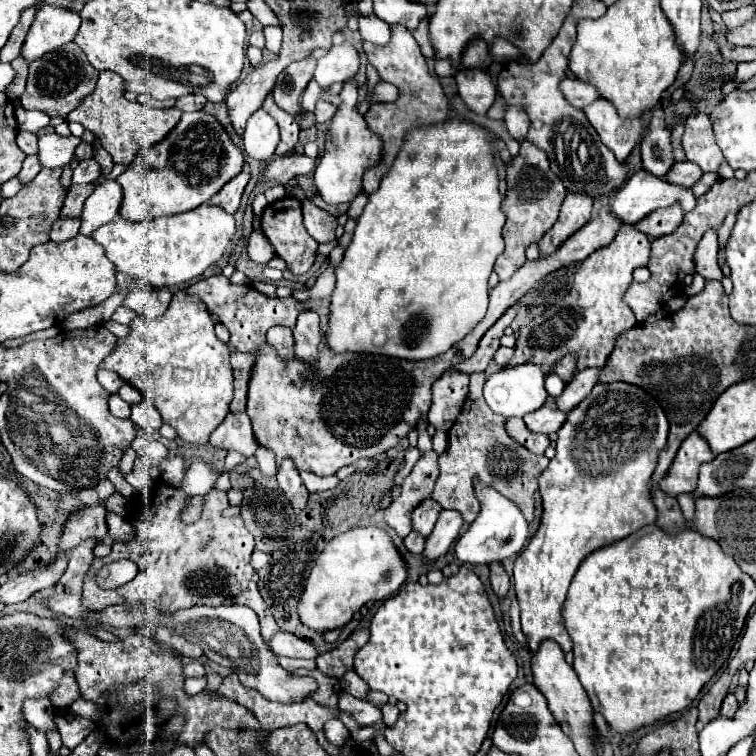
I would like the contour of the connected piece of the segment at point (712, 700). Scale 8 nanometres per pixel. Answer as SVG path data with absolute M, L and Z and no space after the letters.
M727 666L725 672L721 674L721 678L705 692L705 696L699 700L697 708L699 708L699 720L697 720L697 730L701 730L707 722L711 722L713 718L719 716L719 708L721 708L721 702L729 690L729 684L731 684L731 678L733 674L737 672L739 666Z

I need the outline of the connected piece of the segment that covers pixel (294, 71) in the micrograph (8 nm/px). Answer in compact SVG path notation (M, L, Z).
M305 58L301 62L293 62L289 64L277 78L275 86L273 86L273 100L279 108L287 110L291 116L299 116L301 114L301 106L299 106L299 98L305 90L305 86L311 82L313 78L313 70L315 70L315 60L313 58Z

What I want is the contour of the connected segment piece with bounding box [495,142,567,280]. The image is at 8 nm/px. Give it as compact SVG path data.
M521 142L519 156L513 158L513 162L507 166L507 186L509 190L503 200L503 210L507 214L507 222L503 226L505 252L495 262L495 272L499 274L499 280L509 280L515 270L525 264L527 246L539 242L553 226L567 192L561 178L551 172L547 154L531 142Z

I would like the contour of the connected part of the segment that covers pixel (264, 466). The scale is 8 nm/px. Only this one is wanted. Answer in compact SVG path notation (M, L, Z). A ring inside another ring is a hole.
M257 448L257 452L255 452L255 458L257 458L257 462L259 462L259 468L261 468L261 472L265 474L265 476L275 476L277 474L277 466L275 466L275 458L273 458L273 452L271 450L265 450L265 448Z

